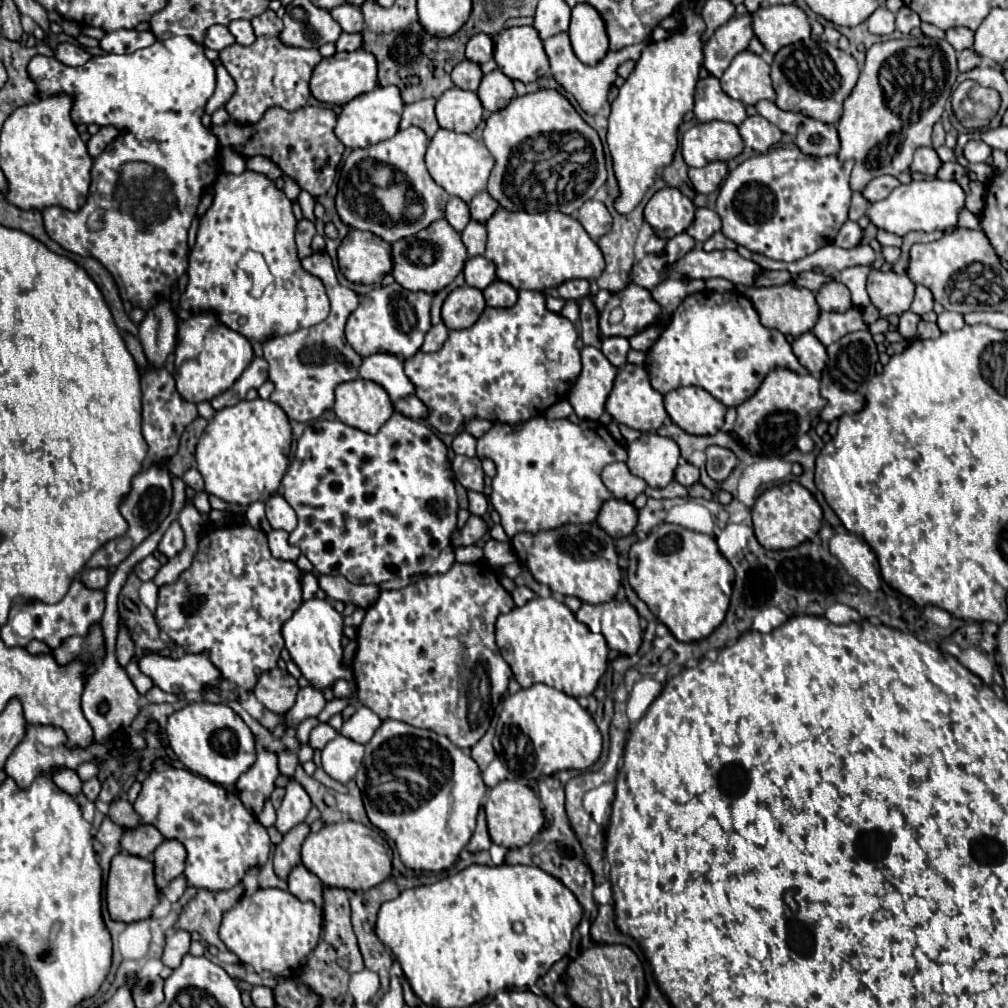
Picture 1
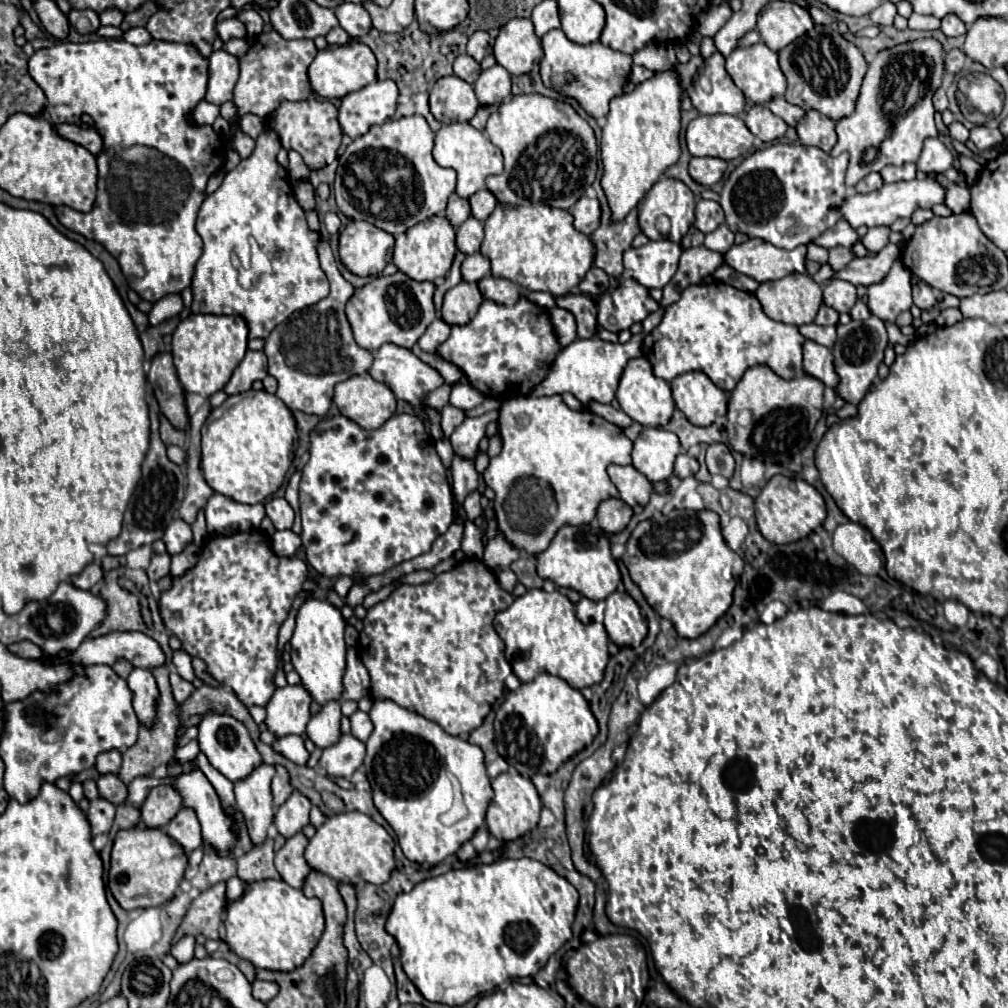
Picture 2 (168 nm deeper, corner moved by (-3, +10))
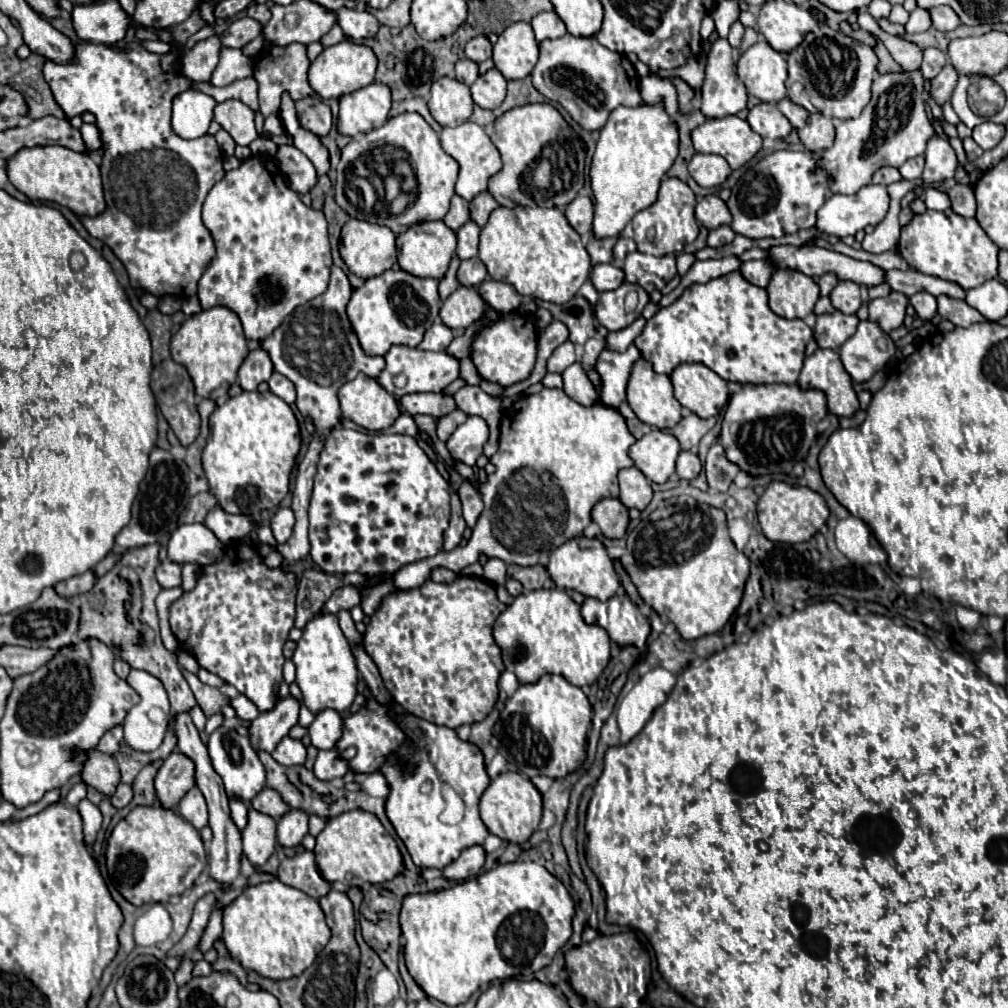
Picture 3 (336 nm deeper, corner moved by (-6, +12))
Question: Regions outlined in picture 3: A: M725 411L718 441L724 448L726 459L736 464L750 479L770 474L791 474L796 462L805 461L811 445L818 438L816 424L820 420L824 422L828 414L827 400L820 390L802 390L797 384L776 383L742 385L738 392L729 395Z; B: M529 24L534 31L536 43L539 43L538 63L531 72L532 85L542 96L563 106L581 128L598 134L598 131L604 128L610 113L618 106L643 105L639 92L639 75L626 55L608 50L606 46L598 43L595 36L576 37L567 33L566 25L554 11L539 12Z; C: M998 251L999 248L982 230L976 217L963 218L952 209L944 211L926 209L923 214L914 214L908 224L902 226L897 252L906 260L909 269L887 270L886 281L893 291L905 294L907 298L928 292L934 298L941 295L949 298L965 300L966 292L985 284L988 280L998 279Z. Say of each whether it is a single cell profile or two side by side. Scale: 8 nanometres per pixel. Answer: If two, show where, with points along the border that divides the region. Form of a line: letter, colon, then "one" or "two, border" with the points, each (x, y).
A: one
B: two, border (567, 33), (555, 38), (543, 39), (539, 43)
C: two, border (909, 269), (917, 269), (923, 273), (956, 282), (966, 291)

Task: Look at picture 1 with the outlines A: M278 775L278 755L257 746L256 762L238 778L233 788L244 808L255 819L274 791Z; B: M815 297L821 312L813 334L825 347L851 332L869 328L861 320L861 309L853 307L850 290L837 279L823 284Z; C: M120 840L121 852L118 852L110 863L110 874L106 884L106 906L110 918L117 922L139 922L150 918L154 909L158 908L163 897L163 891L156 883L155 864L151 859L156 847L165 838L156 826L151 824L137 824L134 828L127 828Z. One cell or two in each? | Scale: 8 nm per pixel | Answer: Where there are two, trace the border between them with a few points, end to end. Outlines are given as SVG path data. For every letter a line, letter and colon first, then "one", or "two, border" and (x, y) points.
A: one
B: two, border (853, 307), (849, 307), (845, 311), (821, 311)
C: two, border (122, 851), (124, 850), (150, 859)

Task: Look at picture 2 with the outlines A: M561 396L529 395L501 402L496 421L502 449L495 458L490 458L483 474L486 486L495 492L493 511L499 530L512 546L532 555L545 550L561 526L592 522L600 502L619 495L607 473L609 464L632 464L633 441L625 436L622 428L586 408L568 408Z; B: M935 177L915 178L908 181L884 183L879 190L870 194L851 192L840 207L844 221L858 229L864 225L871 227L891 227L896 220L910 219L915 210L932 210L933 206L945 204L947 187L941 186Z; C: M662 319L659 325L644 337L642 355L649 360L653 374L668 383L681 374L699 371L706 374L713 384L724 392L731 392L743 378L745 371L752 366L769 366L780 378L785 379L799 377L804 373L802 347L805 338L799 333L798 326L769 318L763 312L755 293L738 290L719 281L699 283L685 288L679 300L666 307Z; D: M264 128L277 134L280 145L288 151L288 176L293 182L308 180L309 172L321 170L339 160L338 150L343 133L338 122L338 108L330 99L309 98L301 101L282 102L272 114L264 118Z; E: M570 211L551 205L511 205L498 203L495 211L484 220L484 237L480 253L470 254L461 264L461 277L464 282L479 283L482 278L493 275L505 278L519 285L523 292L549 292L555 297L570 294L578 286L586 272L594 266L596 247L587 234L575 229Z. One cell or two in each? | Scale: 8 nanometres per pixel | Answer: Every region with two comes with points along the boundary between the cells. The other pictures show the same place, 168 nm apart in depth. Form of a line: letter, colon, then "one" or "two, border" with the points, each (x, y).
A: one
B: one
C: one
D: two, border (288, 151), (291, 149), (296, 151), (309, 171)
E: two, border (480, 253), (483, 253), (490, 260), (491, 274)

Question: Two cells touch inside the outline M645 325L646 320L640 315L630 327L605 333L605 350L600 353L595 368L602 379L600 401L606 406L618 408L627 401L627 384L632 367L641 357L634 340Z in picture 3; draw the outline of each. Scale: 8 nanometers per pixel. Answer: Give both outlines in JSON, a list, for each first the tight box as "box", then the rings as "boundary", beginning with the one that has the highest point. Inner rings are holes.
[{"box":[605,315,646,352],"boundary":[[[640,315],[637,320],[630,324],[630,327],[622,328],[622,331],[607,331],[605,333],[605,349],[624,352],[642,333],[645,325],[646,320]]]},{"box":[595,343,640,408],"boundary":[[[634,343],[624,352],[602,350],[595,364],[596,371],[602,379],[599,394],[601,403],[618,408],[627,401],[627,384],[632,367],[640,357],[640,351]]]}]

